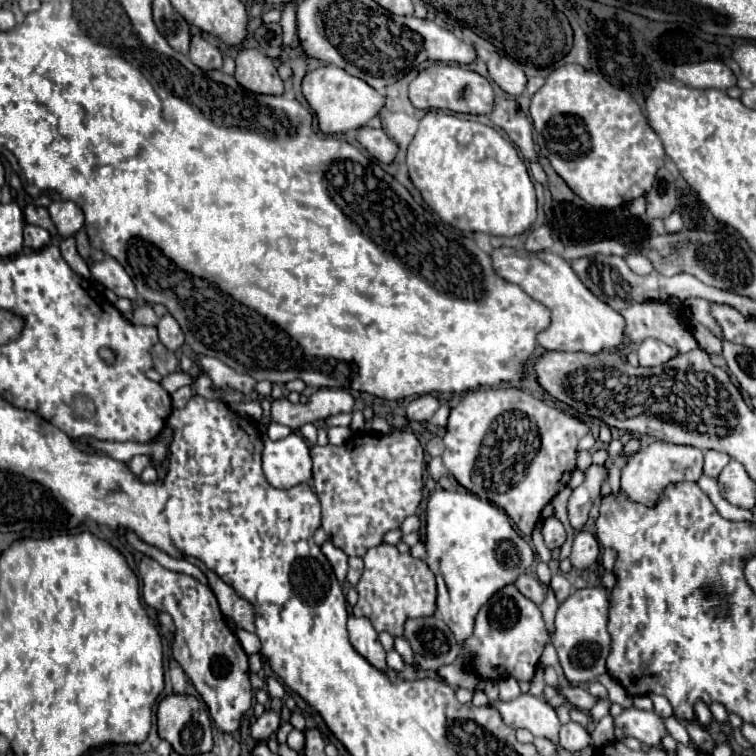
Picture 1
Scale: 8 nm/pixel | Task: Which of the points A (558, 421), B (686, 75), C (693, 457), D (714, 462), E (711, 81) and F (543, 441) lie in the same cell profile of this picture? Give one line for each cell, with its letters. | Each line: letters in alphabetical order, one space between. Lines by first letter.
A F
B E
C
D

